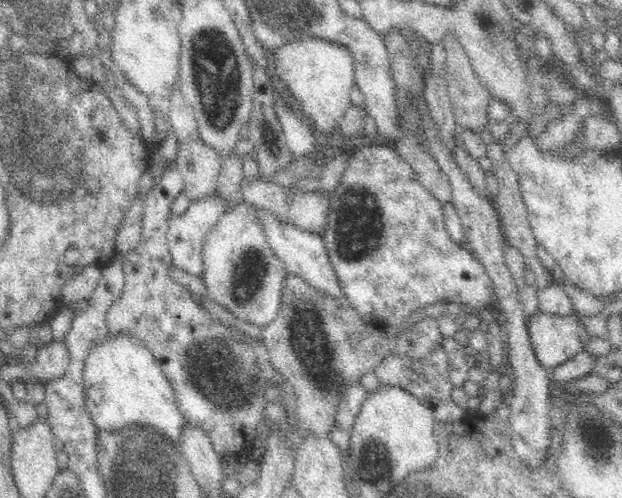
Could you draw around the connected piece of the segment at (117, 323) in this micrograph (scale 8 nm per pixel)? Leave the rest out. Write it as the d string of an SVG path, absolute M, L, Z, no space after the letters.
M168 161L169 166L162 175L157 188L145 198L139 241L123 261L125 284L121 296L107 308L105 323L108 336L129 335L151 351L155 362L174 388L177 406L184 416L186 424L203 430L209 437L219 460L229 457L243 457L243 464L254 460L251 452L257 438L256 428L260 423L269 423L264 410L269 401L265 400L265 387L270 386L268 373L272 371L269 358L265 355L263 343L246 336L233 321L230 323L215 322L210 314L194 304L191 293L185 284L175 282L169 277L169 266L172 259L169 253L167 235L173 221L172 203L183 193L183 180L178 165Z

